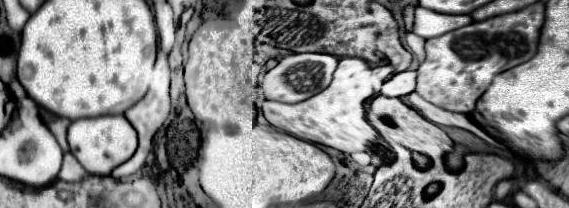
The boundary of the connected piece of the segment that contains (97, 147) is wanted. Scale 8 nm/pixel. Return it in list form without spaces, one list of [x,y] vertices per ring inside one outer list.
[[[102,115],[72,121],[68,127],[68,145],[72,155],[90,175],[110,175],[116,165],[122,165],[124,161],[128,161],[128,157],[132,157],[138,147],[138,139],[136,131],[124,115]]]

